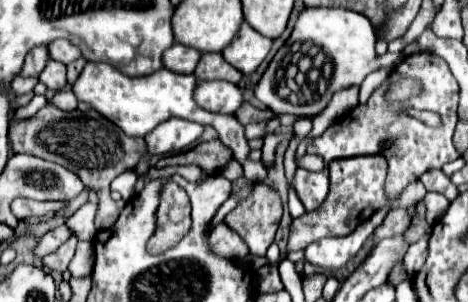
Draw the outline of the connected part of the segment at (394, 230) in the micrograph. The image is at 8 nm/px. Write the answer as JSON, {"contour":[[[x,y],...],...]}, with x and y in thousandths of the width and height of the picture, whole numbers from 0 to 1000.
{"contour":[[[840,689],[835,709],[827,709],[823,735],[797,768],[797,801],[806,808],[827,781],[844,781],[844,775],[861,768],[870,755],[870,742],[874,742],[874,728],[870,728],[865,689]]]}

